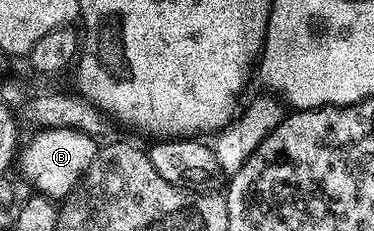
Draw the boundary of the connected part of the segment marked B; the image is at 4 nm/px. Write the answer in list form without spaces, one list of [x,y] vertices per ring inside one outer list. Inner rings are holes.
[[[42,129],[31,134],[33,137],[18,153],[20,173],[33,185],[37,194],[53,199],[63,199],[80,182],[90,163],[96,158],[97,138],[76,129]]]

